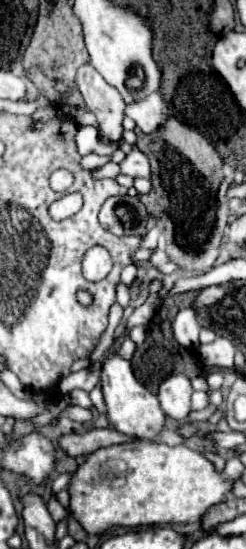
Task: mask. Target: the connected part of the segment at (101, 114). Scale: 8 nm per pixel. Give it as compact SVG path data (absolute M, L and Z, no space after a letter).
M82 65L76 73L78 89L84 97L88 109L94 111L100 127L102 143L120 143L122 141L122 119L124 119L124 101L120 93L104 81L104 77L90 65Z

